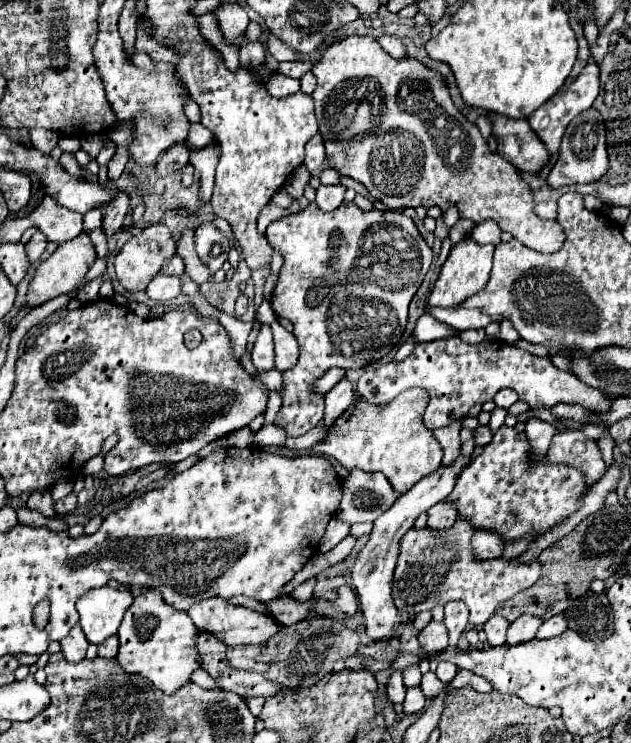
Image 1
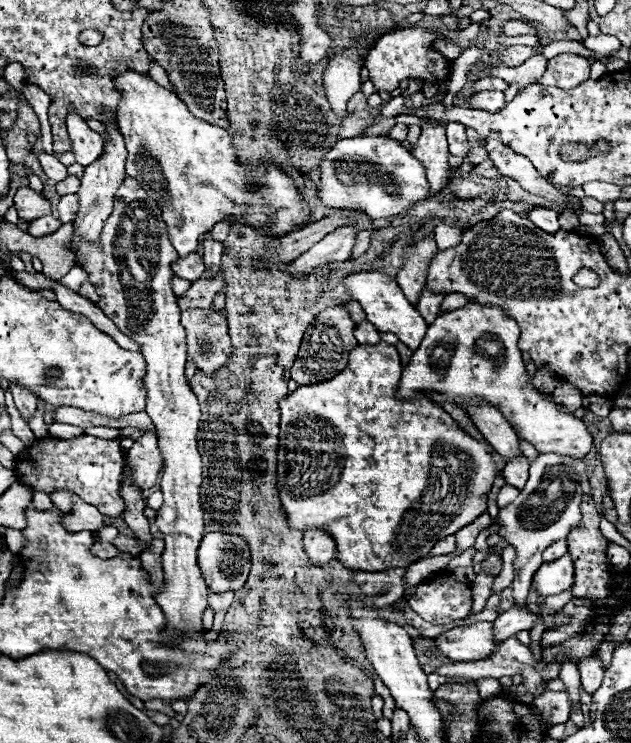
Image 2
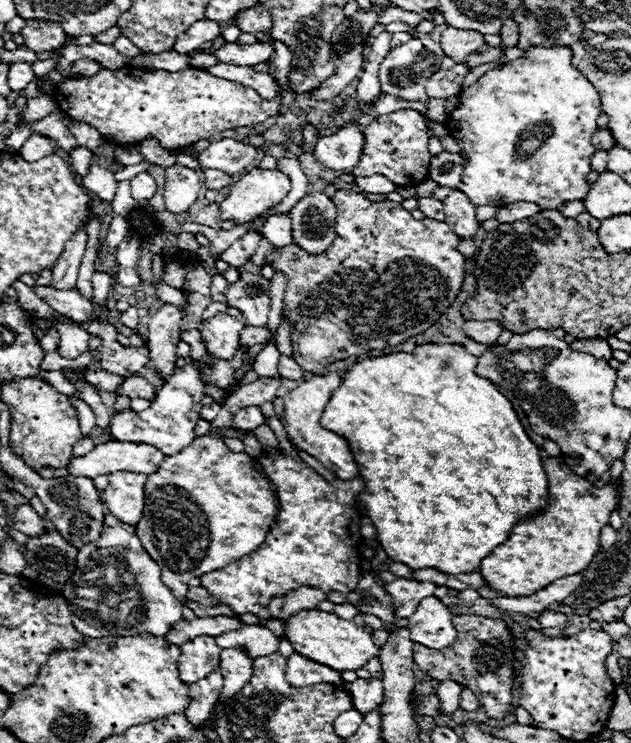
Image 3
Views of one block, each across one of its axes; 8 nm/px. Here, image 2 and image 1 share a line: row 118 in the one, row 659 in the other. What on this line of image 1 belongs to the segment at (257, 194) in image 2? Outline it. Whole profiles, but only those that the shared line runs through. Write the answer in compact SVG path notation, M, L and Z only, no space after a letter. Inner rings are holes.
M148 588L134 598L132 606L124 614L118 638L118 664L128 674L140 674L164 694L174 694L178 688L188 684L192 672L200 668L200 654L196 648L198 628L186 612L174 610L170 604L166 604L158 590Z

